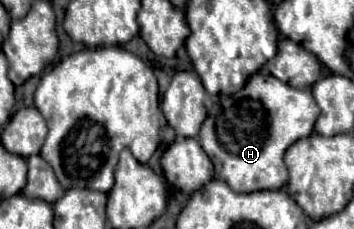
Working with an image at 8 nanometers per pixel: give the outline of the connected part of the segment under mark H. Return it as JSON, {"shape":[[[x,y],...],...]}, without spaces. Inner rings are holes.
{"shape":[[[255,73],[241,91],[243,117],[231,121],[231,129],[209,127],[209,121],[201,127],[201,145],[215,165],[215,173],[237,189],[237,193],[251,193],[253,189],[281,189],[287,183],[287,169],[283,153],[293,141],[307,137],[313,131],[317,119],[317,103],[311,91],[293,89],[277,81],[271,73]]]}

